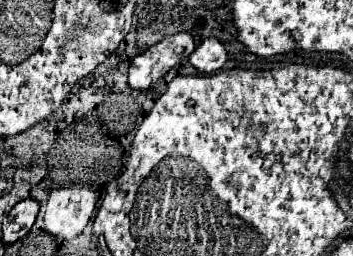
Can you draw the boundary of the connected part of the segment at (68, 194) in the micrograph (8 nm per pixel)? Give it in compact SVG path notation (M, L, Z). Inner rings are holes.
M73 184L53 188L45 210L45 230L55 238L71 240L83 232L93 216L97 196L89 186Z

